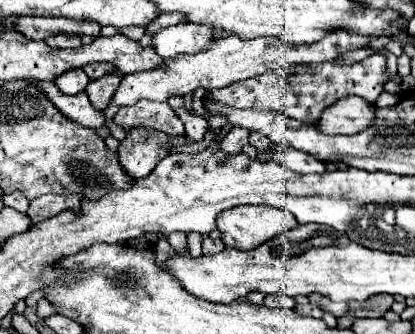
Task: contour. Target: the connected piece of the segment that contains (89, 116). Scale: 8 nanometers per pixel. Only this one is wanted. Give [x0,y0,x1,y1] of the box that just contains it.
[35,81,107,129]

